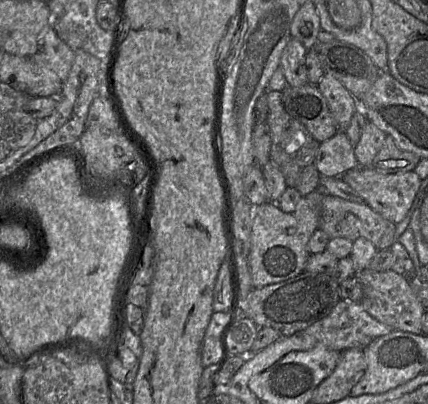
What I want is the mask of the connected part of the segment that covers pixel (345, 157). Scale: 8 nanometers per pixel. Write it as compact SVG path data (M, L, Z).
M344 131L320 143L315 158L315 167L322 177L341 177L359 165L354 152L355 146Z

